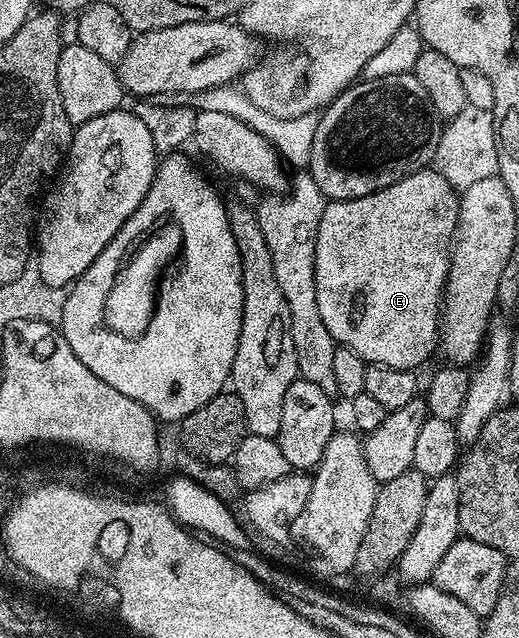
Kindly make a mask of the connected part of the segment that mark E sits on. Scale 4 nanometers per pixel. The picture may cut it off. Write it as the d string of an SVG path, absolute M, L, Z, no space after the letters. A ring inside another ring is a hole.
M432 167L421 171L379 190L354 200L331 200L319 218L319 230L315 238L315 298L319 301L319 315L323 318L331 338L342 348L355 350L366 365L391 366L395 370L417 370L439 344L439 321L441 319L441 298L445 295L445 279L449 273L449 250L457 234L457 215L461 209L459 192Z

